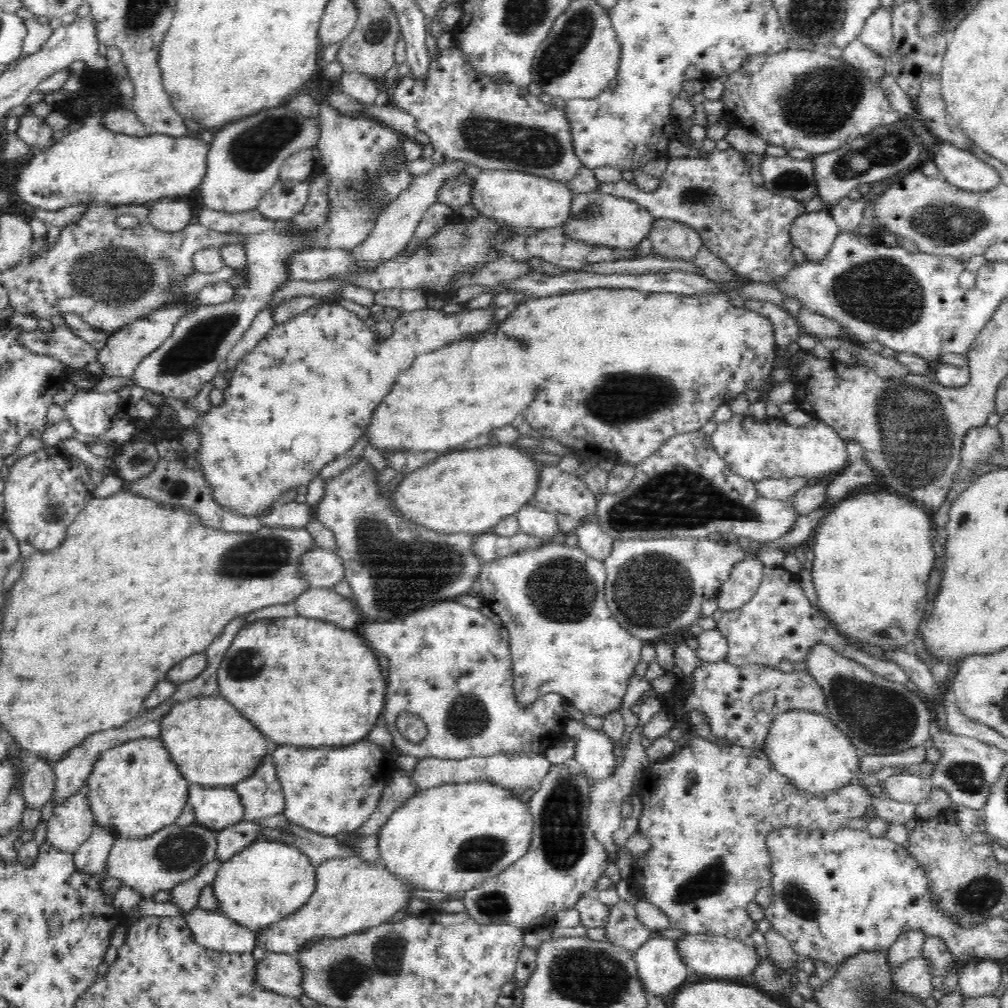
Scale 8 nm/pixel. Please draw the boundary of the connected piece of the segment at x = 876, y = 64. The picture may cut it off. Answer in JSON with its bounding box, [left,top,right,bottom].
[842,39,886,81]

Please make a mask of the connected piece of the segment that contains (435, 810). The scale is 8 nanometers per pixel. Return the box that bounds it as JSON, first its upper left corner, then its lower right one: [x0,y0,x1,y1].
[377,781,532,897]

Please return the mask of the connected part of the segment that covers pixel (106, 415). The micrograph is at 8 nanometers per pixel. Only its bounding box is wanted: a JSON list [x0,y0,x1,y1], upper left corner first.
[65,386,147,437]

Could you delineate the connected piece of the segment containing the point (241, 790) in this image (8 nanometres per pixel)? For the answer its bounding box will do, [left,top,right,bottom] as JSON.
[234,756,284,821]

